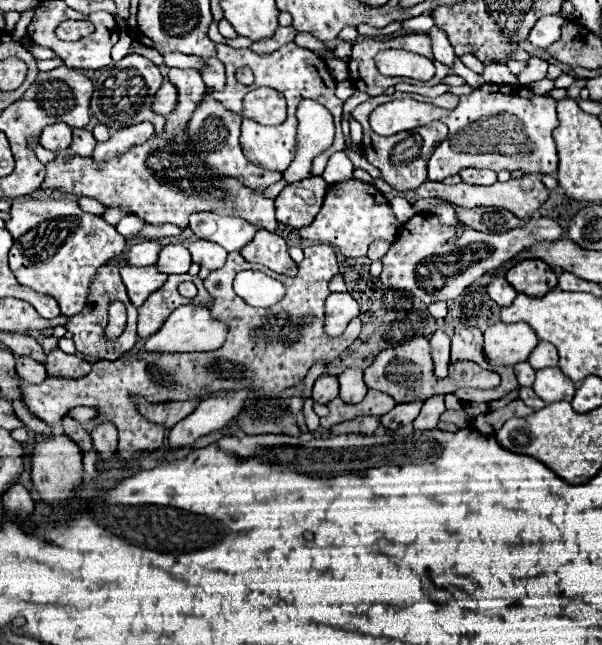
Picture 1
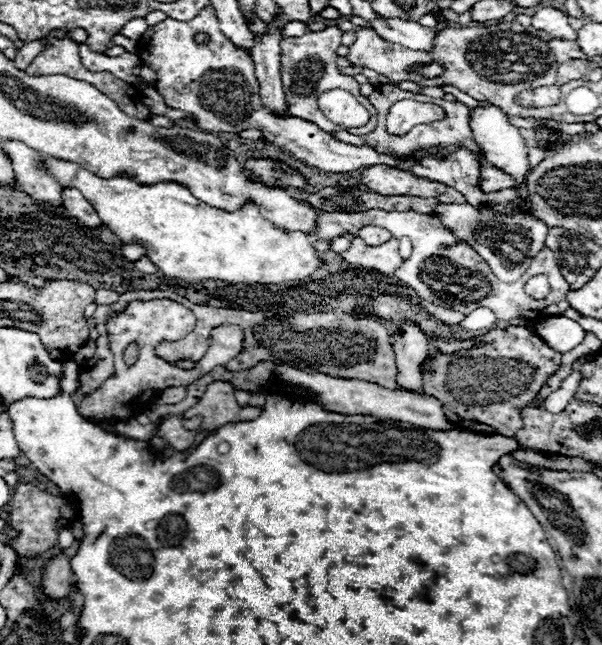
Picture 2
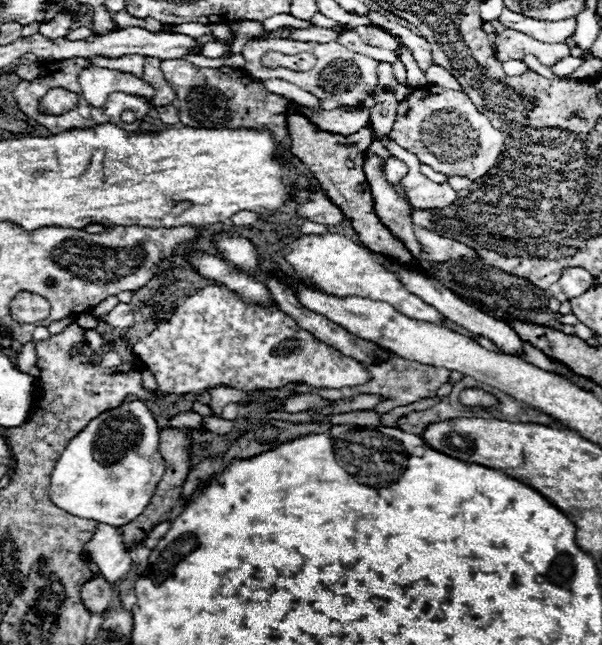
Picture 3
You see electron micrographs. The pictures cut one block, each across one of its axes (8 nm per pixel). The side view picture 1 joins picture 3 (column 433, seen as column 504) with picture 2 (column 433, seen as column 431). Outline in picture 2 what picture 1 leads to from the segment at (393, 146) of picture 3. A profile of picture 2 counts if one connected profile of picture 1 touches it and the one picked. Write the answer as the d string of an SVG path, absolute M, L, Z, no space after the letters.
M386 164L366 166L360 176L362 184L372 190L380 192L382 196L418 196L418 198L438 198L446 192L446 184L432 182L426 178L412 176L410 172L390 168Z

